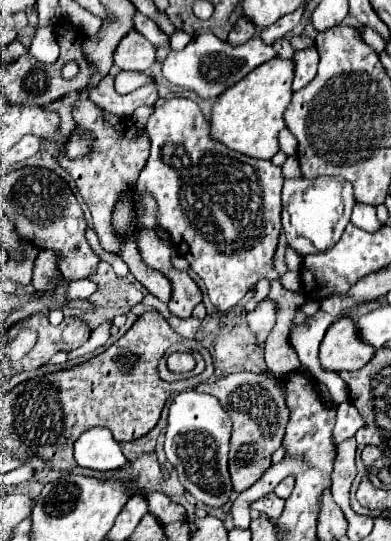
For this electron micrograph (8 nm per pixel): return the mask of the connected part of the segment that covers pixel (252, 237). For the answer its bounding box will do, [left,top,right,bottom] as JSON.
[134,97,282,311]

